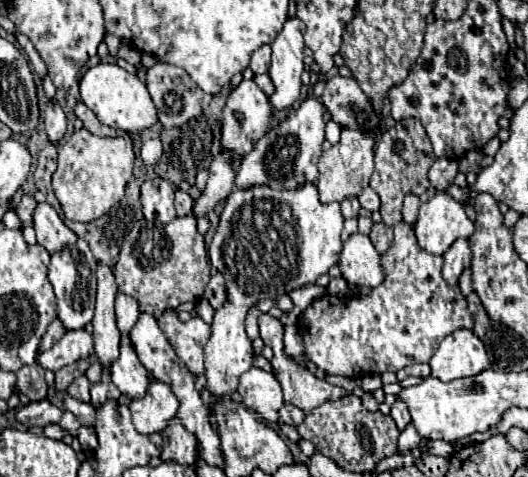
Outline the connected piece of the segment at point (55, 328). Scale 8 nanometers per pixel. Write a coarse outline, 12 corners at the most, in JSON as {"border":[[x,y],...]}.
{"border":[[59,320],[49,324],[45,338],[41,338],[41,350],[49,350],[55,342],[63,338],[63,330]]}

